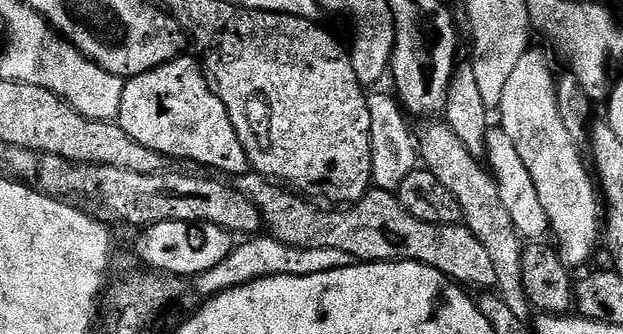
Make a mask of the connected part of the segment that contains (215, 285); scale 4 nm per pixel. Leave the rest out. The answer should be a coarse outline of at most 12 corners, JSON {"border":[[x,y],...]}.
{"border":[[263,235],[203,270],[215,296],[259,277],[302,277],[353,264],[351,253],[298,249]]}

